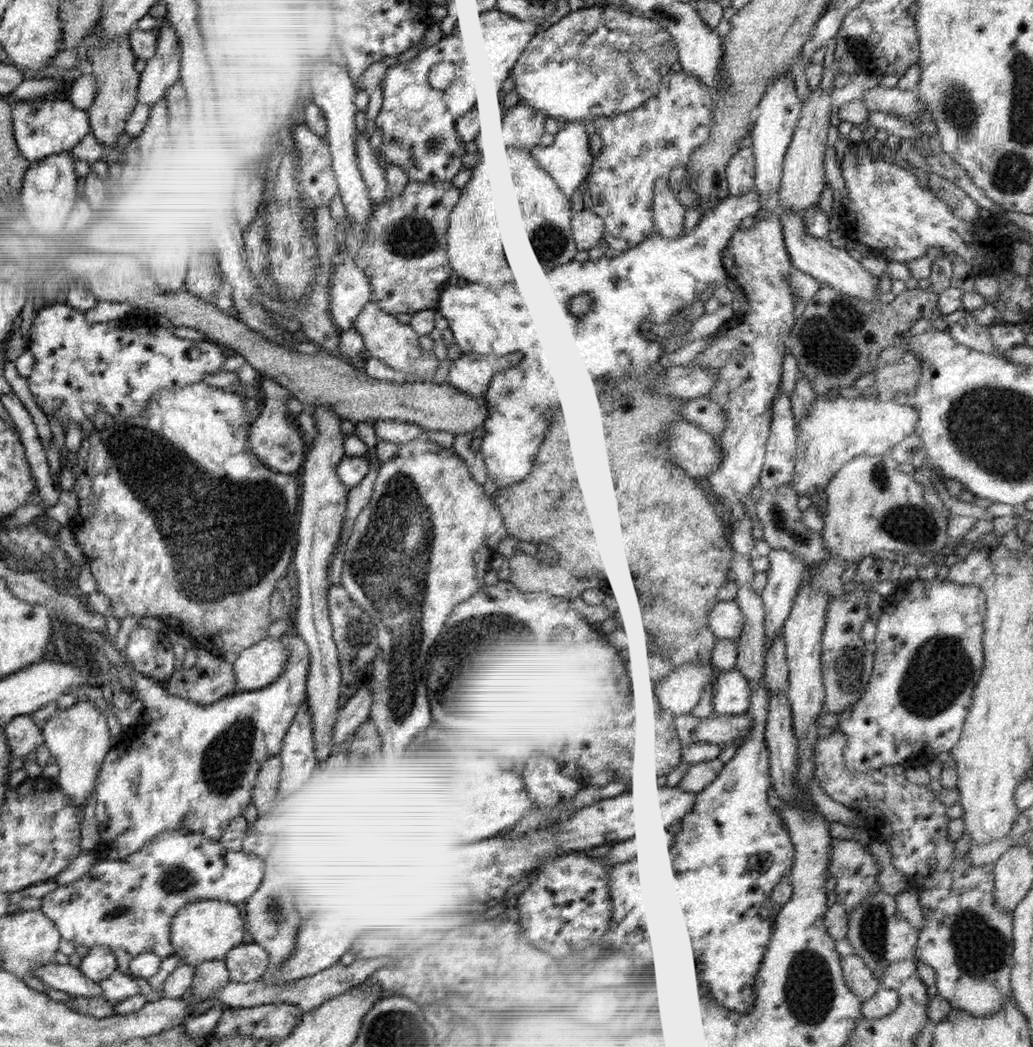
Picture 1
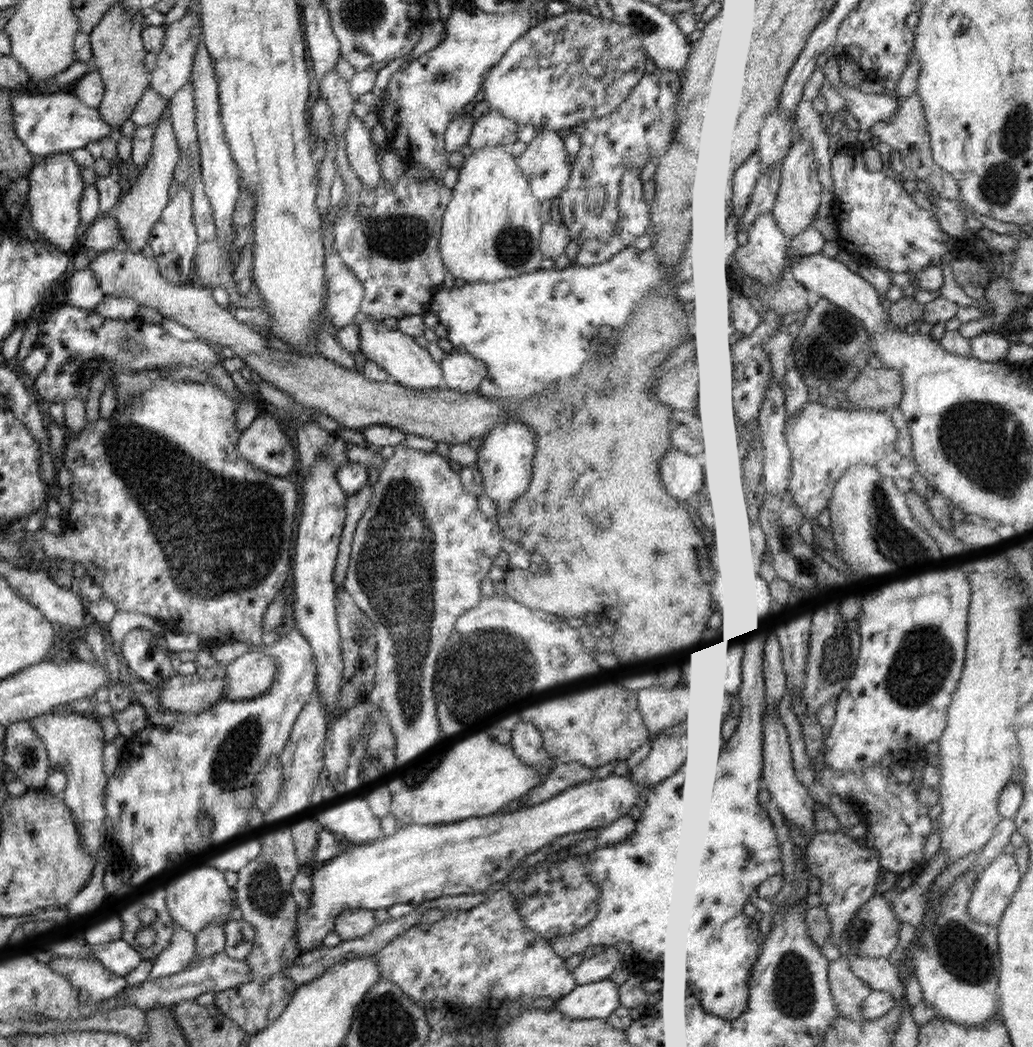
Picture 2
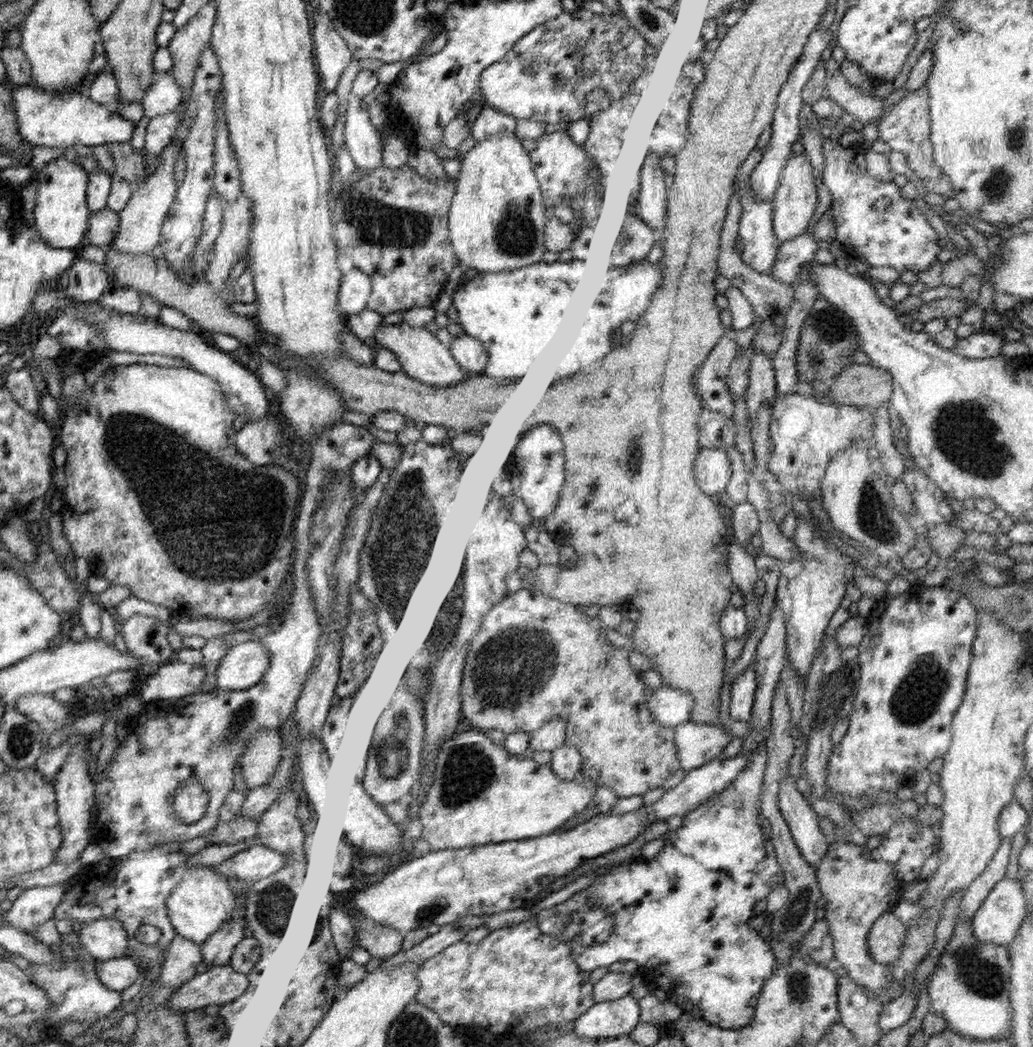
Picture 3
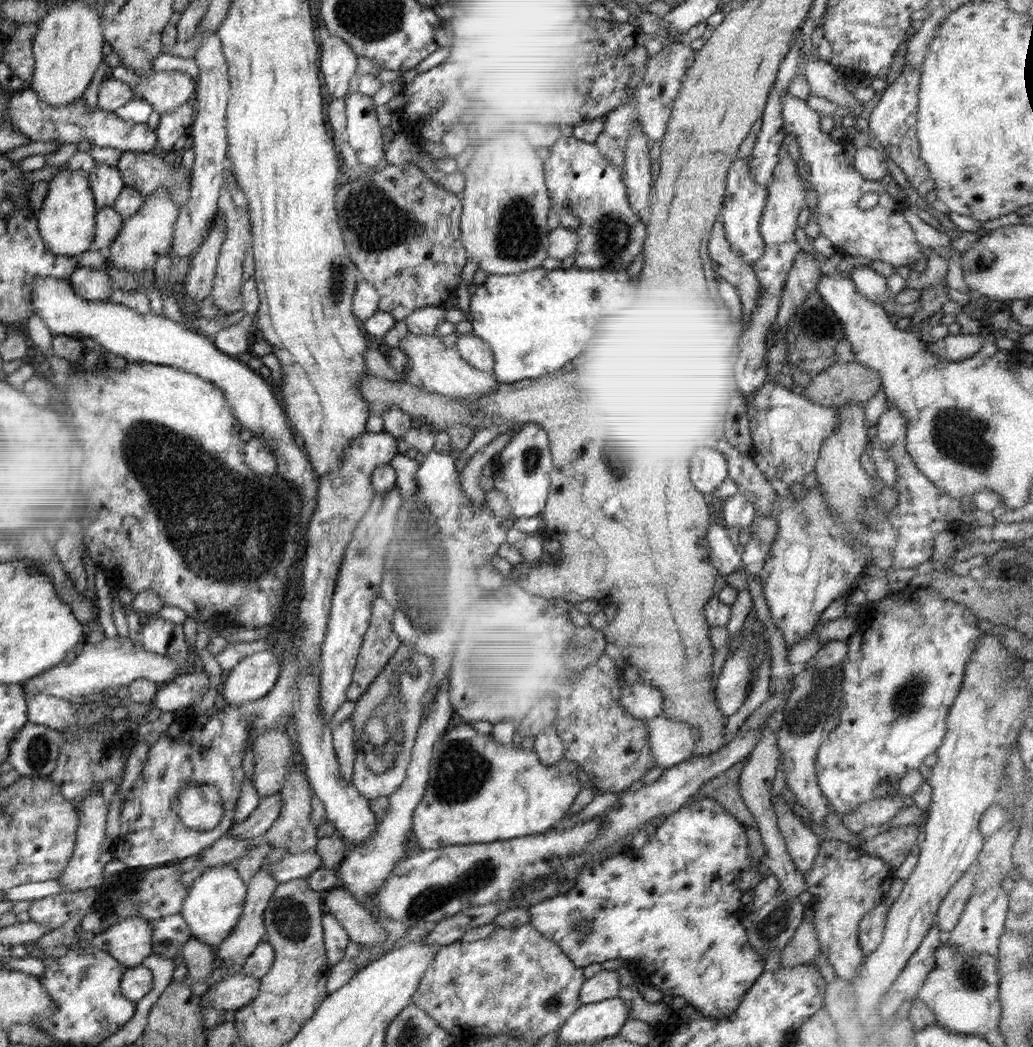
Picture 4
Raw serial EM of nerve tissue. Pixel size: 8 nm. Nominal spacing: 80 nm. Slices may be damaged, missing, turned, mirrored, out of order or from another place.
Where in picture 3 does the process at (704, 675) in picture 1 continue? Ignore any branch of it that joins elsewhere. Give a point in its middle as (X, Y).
(671, 707)

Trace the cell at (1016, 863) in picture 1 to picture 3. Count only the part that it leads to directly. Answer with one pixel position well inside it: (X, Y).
(1002, 913)

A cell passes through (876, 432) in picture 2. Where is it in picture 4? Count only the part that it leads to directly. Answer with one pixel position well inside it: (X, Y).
(787, 430)

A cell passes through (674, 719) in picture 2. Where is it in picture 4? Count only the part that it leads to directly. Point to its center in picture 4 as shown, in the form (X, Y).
(671, 743)

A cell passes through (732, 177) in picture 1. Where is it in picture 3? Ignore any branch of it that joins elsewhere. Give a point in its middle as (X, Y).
(769, 297)

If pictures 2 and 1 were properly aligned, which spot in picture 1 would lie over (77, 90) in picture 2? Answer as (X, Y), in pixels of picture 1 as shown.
(68, 95)

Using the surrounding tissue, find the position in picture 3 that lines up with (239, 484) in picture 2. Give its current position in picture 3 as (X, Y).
(244, 472)

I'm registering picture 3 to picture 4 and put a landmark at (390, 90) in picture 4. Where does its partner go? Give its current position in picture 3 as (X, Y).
(383, 87)

